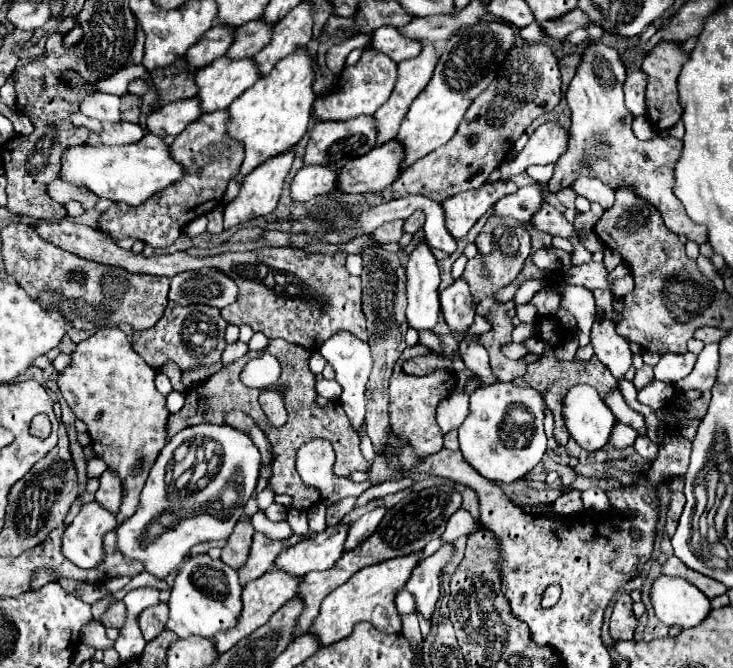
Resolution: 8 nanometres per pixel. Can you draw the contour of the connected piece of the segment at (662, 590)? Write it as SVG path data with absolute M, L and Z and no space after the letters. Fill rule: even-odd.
M657 576L649 590L655 616L667 626L691 628L711 610L709 598L683 578Z

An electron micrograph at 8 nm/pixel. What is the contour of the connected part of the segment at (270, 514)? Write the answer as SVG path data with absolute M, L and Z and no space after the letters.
M271 504L267 510L265 510L265 516L273 522L279 522L279 520L285 520L287 516L287 508L281 506L281 504Z

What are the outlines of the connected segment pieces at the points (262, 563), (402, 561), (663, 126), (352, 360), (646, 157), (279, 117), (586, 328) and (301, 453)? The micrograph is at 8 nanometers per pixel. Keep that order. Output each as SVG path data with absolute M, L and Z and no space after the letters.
M255 532L251 548L249 548L247 562L241 568L237 568L239 584L245 586L247 582L263 576L267 570L273 568L275 556L281 552L281 548L287 548L287 544L297 544L299 540L303 540L303 536L299 536L299 534L293 534L289 540L281 542L281 540L269 540L267 536Z
M411 554L405 558L401 556L401 558L393 558L387 562L367 566L367 568L355 572L345 584L335 588L321 602L319 616L311 624L311 634L317 636L319 646L325 648L329 644L335 644L335 642L347 638L351 634L353 626L363 622L363 620L371 622L379 632L399 634L401 632L401 618L397 614L397 608L395 608L395 594L409 580L411 570L417 566L417 558L419 558L419 554Z
M659 44L659 48L655 48L655 52L651 52L651 56L647 56L647 60L643 60L641 64L641 70L647 74L647 88L645 88L647 118L659 132L673 128L681 118L679 102L675 96L675 84L677 84L679 68L685 62L687 62L687 54L681 52L679 44Z
M339 332L335 334L331 340L323 342L323 346L319 348L321 356L333 364L335 372L337 372L337 382L343 386L343 394L339 398L345 414L349 416L351 420L351 426L355 428L359 440L361 440L361 454L363 458L367 460L367 472L371 472L371 464L375 460L375 452L373 452L373 446L371 446L371 440L365 436L363 432L363 420L365 420L365 384L367 384L367 378L371 374L371 366L373 366L373 358L371 358L371 352L369 352L369 346L365 342L361 342L359 338L351 336L349 332Z
M587 42L581 54L581 64L577 66L577 72L567 88L567 104L571 108L569 148L555 164L549 192L569 188L581 176L599 178L613 190L629 188L659 210L665 226L673 234L683 234L697 244L705 244L707 228L689 220L687 212L683 212L683 204L679 204L679 200L675 200L675 194L671 192L671 168L675 166L675 160L679 160L683 142L671 136L664 138L659 134L648 141L635 138L631 130L633 116L623 104L623 80L625 66L621 64L617 50L601 42Z
M295 52L295 56L283 58L271 74L261 76L243 96L235 100L229 108L227 120L227 136L231 140L243 142L245 160L241 164L241 172L235 176L237 182L255 170L265 160L289 152L309 130L311 120L311 104L315 100L315 92L311 88L315 74L311 70L309 52Z
M567 286L565 294L561 298L561 308L569 310L579 326L577 326L577 334L579 334L579 348L589 344L589 334L591 334L591 324L595 320L595 300L593 300L593 292L579 288L579 286Z
M313 438L297 450L297 472L307 486L321 490L323 504L333 504L347 496L361 496L373 486L371 480L355 484L349 478L339 478L333 474L335 452L331 442L325 438Z

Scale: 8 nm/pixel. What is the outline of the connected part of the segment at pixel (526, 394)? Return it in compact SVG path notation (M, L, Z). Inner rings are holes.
M511 382L479 386L469 398L469 416L459 426L459 450L465 462L491 482L511 484L531 472L545 454L543 396L533 388L517 388Z

